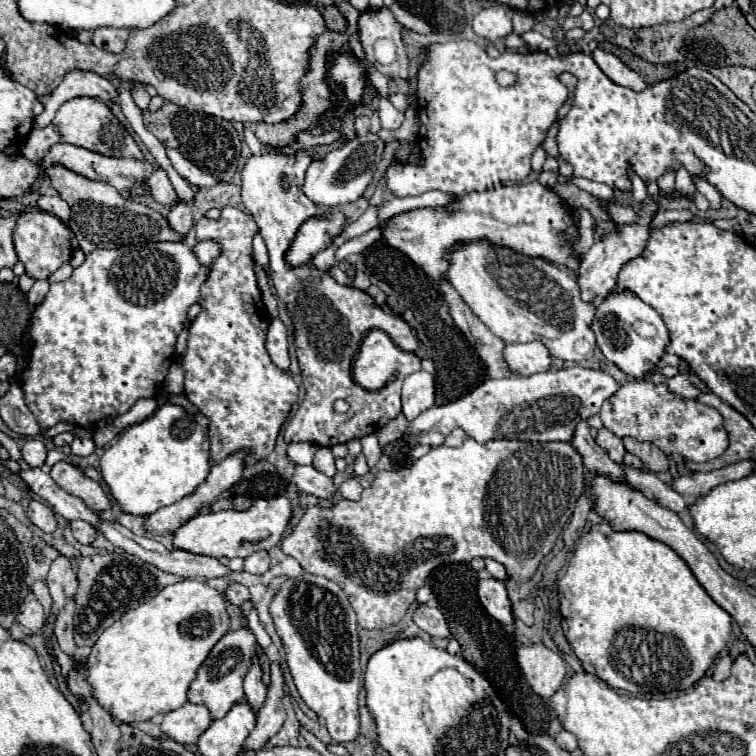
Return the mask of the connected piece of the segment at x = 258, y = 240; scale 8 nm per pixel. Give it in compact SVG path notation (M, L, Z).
M256 235L254 237L254 259L256 259L256 263L268 273L270 269L268 269L268 251L266 251L266 243L264 243L264 239L260 237L260 235Z

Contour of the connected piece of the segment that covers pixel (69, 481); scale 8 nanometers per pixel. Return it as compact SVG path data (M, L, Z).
M60 461L52 467L50 471L50 477L70 495L74 497L80 497L90 509L94 509L96 513L104 511L110 507L108 503L108 495L104 493L102 485L90 477L86 477L82 473L80 467L72 465L72 463L66 463L66 461Z

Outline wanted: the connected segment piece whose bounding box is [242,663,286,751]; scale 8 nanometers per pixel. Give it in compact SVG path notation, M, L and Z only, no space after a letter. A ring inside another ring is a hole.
M272 663L270 671L272 671L272 683L268 685L266 705L258 711L258 723L256 723L254 731L246 737L246 741L242 745L244 751L262 749L268 743L268 739L278 733L278 729L282 727L282 723L286 719L286 711L282 705L282 697L284 697L282 667L278 663Z

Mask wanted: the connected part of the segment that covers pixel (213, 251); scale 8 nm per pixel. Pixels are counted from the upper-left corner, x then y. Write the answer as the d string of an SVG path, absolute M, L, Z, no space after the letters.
M216 241L196 243L194 255L198 257L198 263L200 263L202 267L208 267L208 265L214 261L214 257L218 257L218 243L216 243Z

